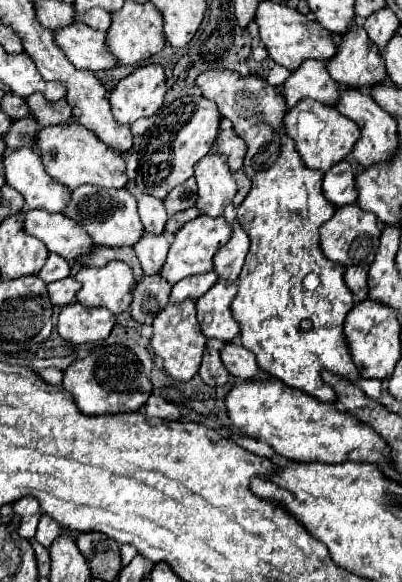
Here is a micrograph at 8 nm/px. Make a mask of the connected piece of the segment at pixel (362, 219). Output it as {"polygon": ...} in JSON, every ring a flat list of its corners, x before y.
{"polygon":[[350,204,350,206,342,206,342,210,336,210,334,216,320,226,320,246,326,258,338,264,368,268,370,262,374,262,380,234,382,230,378,226,376,216,372,212,364,212,358,204]]}

